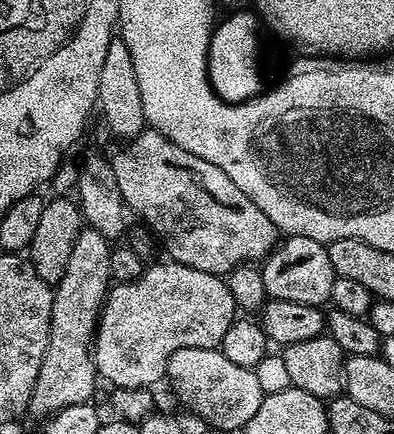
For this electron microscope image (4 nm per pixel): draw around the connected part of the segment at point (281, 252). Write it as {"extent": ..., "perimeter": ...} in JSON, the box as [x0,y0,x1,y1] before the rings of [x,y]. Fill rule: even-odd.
{"extent":[259,233,338,307],"perimeter":[[[292,233],[278,241],[259,269],[266,295],[272,300],[291,300],[291,304],[324,307],[330,301],[332,284],[338,278],[331,268],[329,247],[322,239]]]}

